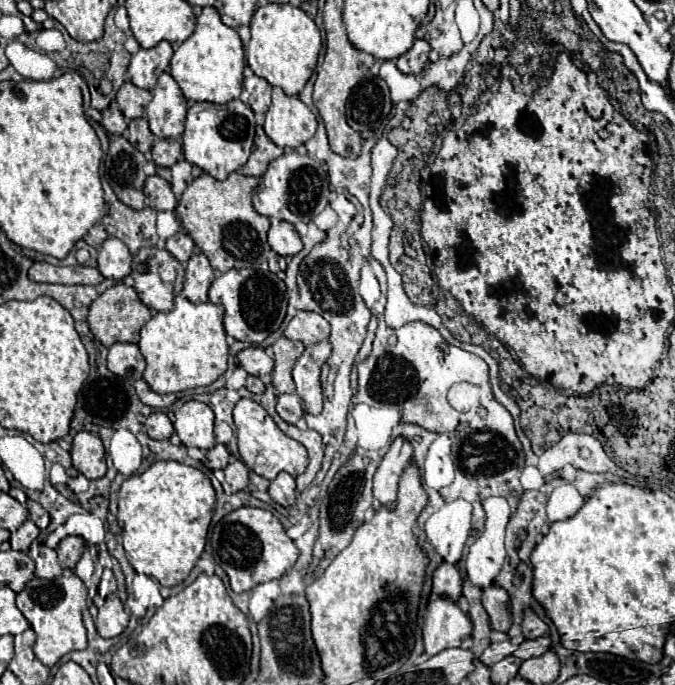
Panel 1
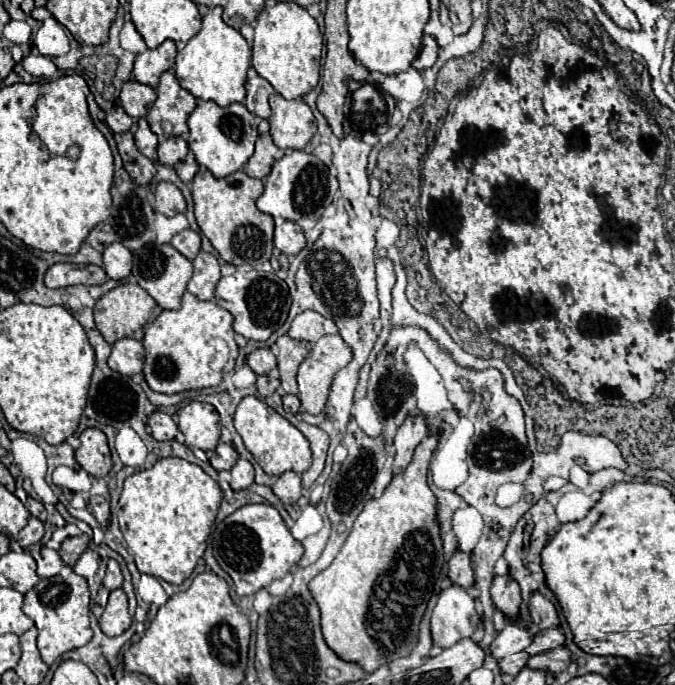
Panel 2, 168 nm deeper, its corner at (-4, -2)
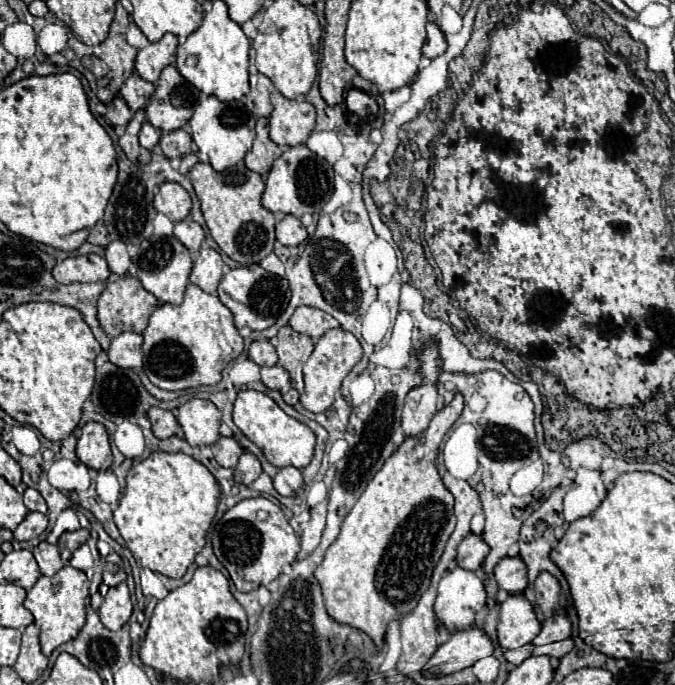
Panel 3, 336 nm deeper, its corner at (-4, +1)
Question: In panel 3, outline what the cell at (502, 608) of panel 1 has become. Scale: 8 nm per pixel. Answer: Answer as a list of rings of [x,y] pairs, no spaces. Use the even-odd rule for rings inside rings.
[[[504,557],[494,569],[494,577],[498,587],[506,589],[508,593],[522,593],[528,585],[526,565],[520,557]]]

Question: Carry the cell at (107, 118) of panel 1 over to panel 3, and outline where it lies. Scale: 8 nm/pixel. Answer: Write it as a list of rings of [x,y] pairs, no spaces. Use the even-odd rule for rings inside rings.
[[[114,97],[112,103],[108,103],[106,119],[110,125],[126,125],[132,119],[132,113],[122,97]]]

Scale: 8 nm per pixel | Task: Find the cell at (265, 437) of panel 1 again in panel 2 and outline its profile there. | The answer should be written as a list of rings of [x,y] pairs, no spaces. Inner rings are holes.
[[[256,396],[242,398],[234,414],[234,426],[236,426],[236,432],[242,436],[246,448],[250,450],[250,454],[266,474],[280,476],[288,470],[302,474],[310,468],[312,452],[304,434],[298,428],[294,428],[286,418],[282,418],[278,412],[274,412],[266,402],[258,400]]]

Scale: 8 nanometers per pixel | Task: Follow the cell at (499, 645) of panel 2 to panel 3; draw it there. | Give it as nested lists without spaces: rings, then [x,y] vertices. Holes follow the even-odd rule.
[[[524,593],[508,595],[508,599],[500,607],[500,621],[498,621],[498,641],[504,649],[516,649],[540,633],[540,621],[536,619],[534,607],[524,597]]]

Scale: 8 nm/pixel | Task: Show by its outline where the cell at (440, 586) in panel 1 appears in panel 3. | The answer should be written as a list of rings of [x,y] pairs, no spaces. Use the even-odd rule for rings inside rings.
[[[468,533],[462,543],[458,545],[458,565],[464,567],[464,569],[472,569],[476,571],[482,561],[486,559],[486,555],[490,553],[490,547],[486,545],[486,541],[480,537],[480,535],[474,535],[474,533]]]

